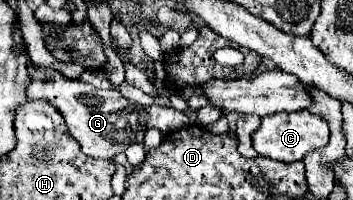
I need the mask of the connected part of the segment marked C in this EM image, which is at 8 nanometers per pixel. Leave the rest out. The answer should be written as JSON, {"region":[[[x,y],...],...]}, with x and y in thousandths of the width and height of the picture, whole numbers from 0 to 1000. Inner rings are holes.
{"region":[[[870,545],[830,565],[773,565],[745,585],[739,635],[717,665],[717,735],[739,785],[762,785],[802,815],[830,815],[858,795],[875,755],[909,745],[932,705],[932,625],[915,585],[875,565]]]}

